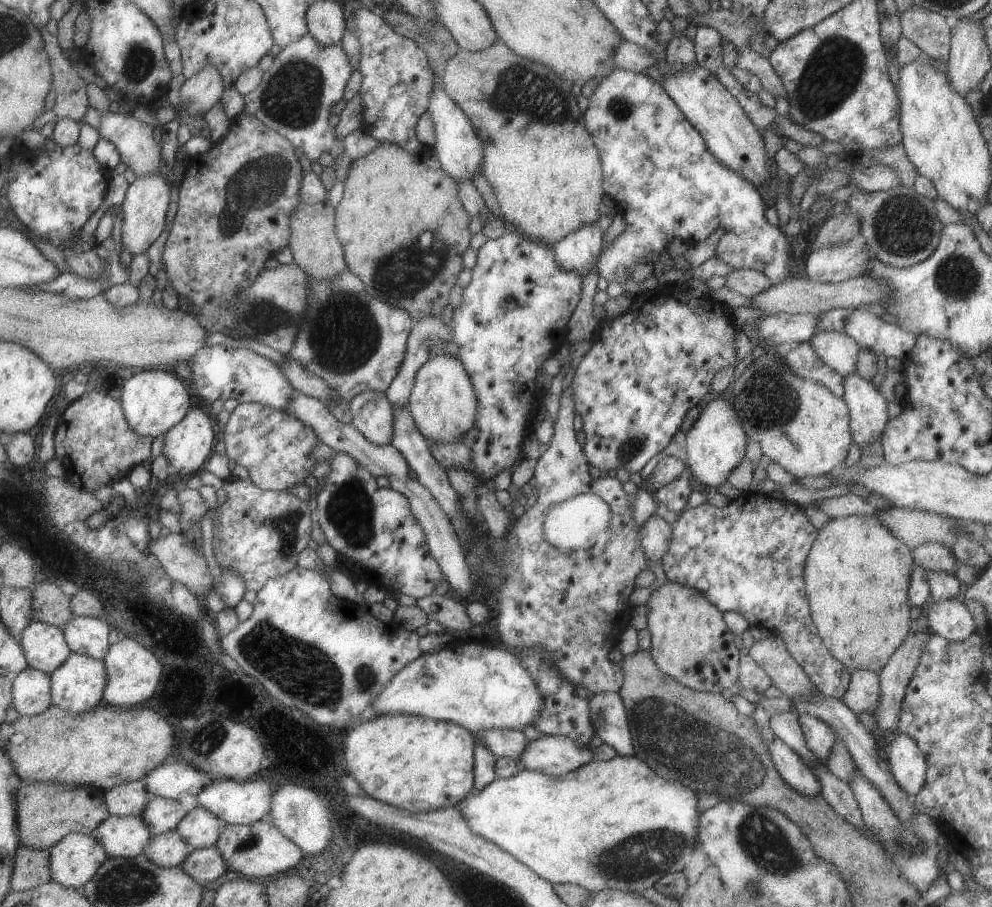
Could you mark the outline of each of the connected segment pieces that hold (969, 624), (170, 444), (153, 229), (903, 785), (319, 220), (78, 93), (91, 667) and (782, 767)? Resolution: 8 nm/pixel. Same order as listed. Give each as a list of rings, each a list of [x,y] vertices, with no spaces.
[[[933,598],[923,608],[927,614],[929,632],[957,642],[975,634],[975,622],[961,598]]]
[[[189,408],[189,414],[185,414],[181,422],[165,432],[163,454],[173,472],[177,472],[179,476],[187,476],[203,468],[211,446],[211,420],[199,408]]]
[[[149,172],[149,174],[139,174],[129,186],[125,200],[121,204],[121,214],[123,214],[123,226],[121,226],[121,244],[123,250],[127,248],[133,256],[149,250],[151,244],[159,238],[163,226],[165,226],[165,214],[171,198],[171,186],[167,182],[165,172]]]
[[[897,730],[897,734],[891,738],[887,762],[895,784],[907,796],[915,796],[921,790],[923,780],[927,776],[927,762],[917,742],[913,742],[913,738],[907,732]]]
[[[299,202],[291,210],[287,248],[293,256],[293,264],[303,268],[305,274],[313,278],[329,278],[347,268],[343,246],[335,234],[335,208],[329,202],[319,202],[319,204]]]
[[[41,30],[43,44],[47,46],[49,58],[51,58],[51,92],[55,94],[55,106],[53,116],[55,120],[71,118],[71,120],[83,120],[85,108],[89,104],[87,98],[87,84],[73,72],[73,64],[61,56],[61,48],[57,44],[57,36],[51,36],[47,30]]]
[[[69,654],[69,658],[49,674],[51,678],[51,702],[55,708],[67,714],[85,714],[97,706],[103,698],[103,688],[107,684],[107,668],[103,660],[95,660],[83,654]]]
[[[773,738],[767,744],[767,750],[775,762],[779,776],[783,778],[783,782],[787,786],[791,786],[793,790],[797,790],[801,794],[821,794],[819,782],[817,782],[813,770],[783,740]]]

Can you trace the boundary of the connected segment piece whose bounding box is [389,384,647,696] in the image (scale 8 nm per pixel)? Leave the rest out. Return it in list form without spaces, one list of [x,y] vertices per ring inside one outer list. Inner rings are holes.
[[[569,384],[567,388],[561,390],[559,394],[559,408],[555,414],[555,432],[553,438],[549,440],[549,448],[541,454],[541,458],[535,464],[535,494],[529,498],[525,512],[519,518],[513,518],[509,522],[509,528],[505,532],[505,536],[495,538],[491,536],[487,530],[483,530],[483,526],[479,522],[473,522],[467,512],[463,510],[463,500],[461,496],[453,490],[453,486],[449,484],[447,478],[447,470],[441,468],[427,446],[427,440],[421,436],[421,432],[417,430],[407,406],[401,408],[391,408],[393,414],[393,422],[391,422],[391,446],[401,454],[401,458],[405,460],[407,468],[411,468],[417,474],[417,482],[433,496],[433,500],[437,502],[437,506],[441,508],[441,512],[447,516],[455,538],[459,540],[461,546],[467,546],[467,550],[473,550],[475,544],[479,544],[485,552],[479,556],[479,568],[477,568],[477,580],[483,584],[483,588],[487,588],[489,596],[495,600],[495,632],[499,642],[503,644],[503,648],[511,654],[515,654],[517,658],[523,656],[525,652],[537,652],[545,658],[545,662],[549,662],[557,674],[561,676],[563,682],[567,682],[569,686],[587,690],[591,696],[595,694],[619,694],[619,690],[623,688],[623,664],[615,664],[609,660],[609,652],[613,648],[617,648],[617,636],[621,634],[621,630],[625,626],[629,626],[631,614],[633,614],[633,604],[629,602],[629,596],[635,592],[635,576],[645,570],[645,554],[641,550],[639,544],[639,528],[633,522],[633,510],[629,510],[627,506],[627,498],[623,492],[623,486],[617,478],[591,478],[589,470],[587,470],[587,460],[583,454],[583,448],[577,444],[575,440],[575,430],[573,430],[573,420],[575,420],[575,402],[573,402],[573,384]],[[585,492],[593,492],[599,498],[603,498],[609,508],[611,508],[611,522],[609,528],[599,534],[597,542],[591,548],[577,548],[573,552],[559,552],[557,548],[549,546],[541,532],[543,532],[543,510],[553,504],[553,502],[561,502],[569,496],[575,494],[585,494]]]

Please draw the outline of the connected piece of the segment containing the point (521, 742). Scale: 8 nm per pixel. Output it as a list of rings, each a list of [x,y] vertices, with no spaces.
[[[489,730],[473,734],[483,740],[483,744],[489,748],[491,754],[497,758],[511,758],[515,762],[521,760],[521,754],[525,754],[525,748],[529,744],[527,736],[523,732],[513,730]]]

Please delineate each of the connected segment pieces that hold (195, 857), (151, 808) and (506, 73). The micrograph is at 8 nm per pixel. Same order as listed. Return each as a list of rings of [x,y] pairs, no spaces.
[[[215,844],[211,848],[203,848],[203,850],[197,850],[197,848],[191,850],[191,854],[181,864],[181,868],[193,880],[197,880],[201,886],[217,880],[221,874],[227,872],[227,864]]]
[[[151,798],[145,806],[141,818],[149,826],[151,838],[167,834],[171,830],[177,830],[177,824],[185,818],[187,810],[181,806],[181,802],[167,800],[167,798]]]
[[[499,40],[483,50],[459,48],[443,66],[443,90],[465,112],[481,142],[479,170],[495,194],[501,212],[499,218],[509,228],[515,228],[533,240],[555,244],[575,228],[601,218],[603,190],[597,150],[583,128],[583,108],[579,112],[571,94],[571,84],[563,80],[561,74],[553,72],[549,66],[513,54],[513,50]]]

